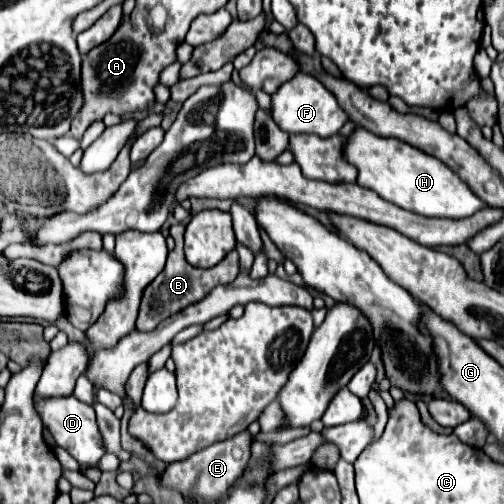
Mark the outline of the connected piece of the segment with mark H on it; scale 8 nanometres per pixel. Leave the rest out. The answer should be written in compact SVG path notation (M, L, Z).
M356 128L350 134L344 154L358 168L360 186L372 188L384 200L420 216L462 220L488 206L484 200L478 200L472 188L468 188L468 184L464 184L456 172L448 170L446 164L440 164L440 160L434 156L426 156L418 148L410 148L410 144L404 144L400 140L372 136L372 132L364 128Z

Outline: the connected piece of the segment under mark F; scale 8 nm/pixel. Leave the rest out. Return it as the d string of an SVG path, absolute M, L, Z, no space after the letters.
M298 72L292 80L284 82L276 94L272 94L272 116L288 134L318 134L320 138L338 134L344 122L350 120L336 102L336 96L324 84L320 84L318 78L304 72Z

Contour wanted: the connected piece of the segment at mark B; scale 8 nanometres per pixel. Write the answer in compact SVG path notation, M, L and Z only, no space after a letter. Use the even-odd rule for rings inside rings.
M176 224L170 228L170 234L172 238L176 240L176 246L174 250L168 254L168 260L166 260L166 268L156 276L156 280L152 280L148 284L148 288L144 290L144 296L142 296L142 304L140 304L140 314L138 314L138 320L136 320L136 330L142 330L142 332L150 332L154 330L162 320L166 320L168 316L174 316L176 312L184 310L186 306L194 304L194 302L200 302L204 296L208 296L208 292L212 292L212 288L220 286L220 284L230 284L236 274L238 274L238 256L226 256L220 264L216 264L214 268L210 270L204 270L204 268L194 268L186 262L184 258L184 248L182 248L182 238L184 238L184 226L182 224Z

